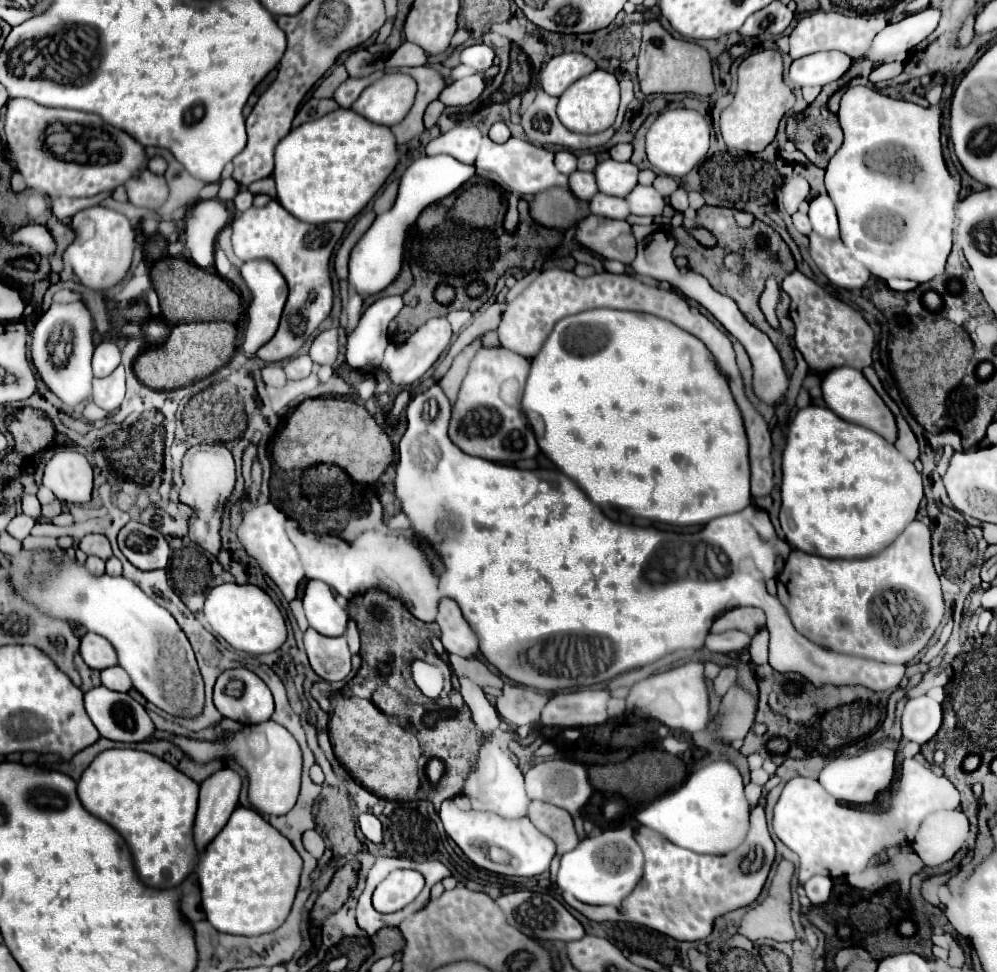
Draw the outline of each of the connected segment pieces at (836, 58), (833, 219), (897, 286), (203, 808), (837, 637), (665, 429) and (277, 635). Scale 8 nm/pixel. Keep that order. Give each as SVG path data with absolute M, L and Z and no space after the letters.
M817 52L803 56L791 64L789 78L799 86L825 86L839 80L853 60L843 52Z
M821 194L811 200L809 208L809 218L813 224L813 230L821 234L823 238L839 238L839 224L837 224L837 214L831 198L827 194Z
M891 278L889 280L889 288L891 290L897 290L897 292L909 292L913 288L917 288L919 284L917 282L911 282L911 280L899 280L899 278Z
M223 768L201 782L199 810L195 818L195 844L199 852L221 832L239 804L243 778L237 770Z
M919 520L911 522L891 546L871 558L831 560L801 550L791 550L781 574L777 576L777 598L787 610L795 630L811 642L841 654L889 664L911 662L929 644L945 614L941 582L931 560L931 530Z
M597 308L579 312L575 316L563 318L555 324L551 336L543 344L541 352L531 360L531 374L527 378L525 394L523 394L523 412L537 412L545 422L545 434L539 440L539 448L571 478L575 480L585 494L595 504L615 504L625 508L631 516L651 518L675 526L693 526L693 524L707 524L713 518L735 514L751 504L749 494L749 444L747 434L743 428L741 412L731 396L727 378L719 372L715 358L707 350L707 346L695 338L693 334L681 330L669 320L657 318L653 314L641 312L627 312L627 310L611 310L611 308Z
M221 584L213 588L205 600L205 618L209 630L215 636L225 638L235 650L247 652L253 656L275 652L287 640L287 626L283 614L271 596L253 584Z

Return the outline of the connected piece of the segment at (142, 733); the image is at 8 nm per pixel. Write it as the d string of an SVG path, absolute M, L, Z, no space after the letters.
M103 686L93 688L85 692L85 710L93 720L95 728L99 730L99 734L115 742L129 742L129 744L143 742L143 740L149 740L155 732L155 724L149 718L147 710L137 700L133 700L129 694L123 694L123 692L113 692Z

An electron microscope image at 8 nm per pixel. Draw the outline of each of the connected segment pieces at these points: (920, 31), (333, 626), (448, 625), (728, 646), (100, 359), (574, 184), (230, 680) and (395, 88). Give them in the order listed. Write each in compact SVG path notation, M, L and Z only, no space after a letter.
M925 8L917 14L903 18L901 22L887 24L873 40L873 46L867 56L859 60L871 60L875 66L885 62L885 56L909 52L919 42L923 42L939 24L941 10Z
M309 580L303 594L303 606L311 628L325 636L343 636L349 616L337 604L331 588L325 582Z
M441 600L437 624L441 628L441 642L449 654L471 658L479 652L479 640L463 618L463 614L459 612L459 604L455 604L455 600Z
M727 630L723 634L709 634L705 646L711 652L741 652L751 644L751 636L743 630Z
M105 340L101 342L97 348L95 348L95 354L93 354L93 374L97 378L103 378L103 376L109 376L121 362L121 354L119 354L119 348L115 342L111 340Z
M579 170L569 176L569 188L579 200L591 200L591 196L599 192L593 172L579 172Z
M247 668L225 670L217 678L213 700L223 716L243 724L259 724L273 714L271 690Z
M389 72L371 82L351 108L375 124L395 126L411 110L415 92L417 84L409 74Z

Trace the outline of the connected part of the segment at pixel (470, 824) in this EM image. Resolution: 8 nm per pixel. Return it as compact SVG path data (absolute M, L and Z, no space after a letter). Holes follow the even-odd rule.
M445 800L441 804L441 822L445 826L445 832L455 840L455 844L465 852L465 856L489 870L489 872L497 872L497 874L505 874L505 876L537 876L549 870L551 860L555 856L555 844L551 838L547 838L545 834L541 834L527 816L519 818L519 820L507 820L501 818L499 814L493 812L475 812L475 810L459 810L453 800ZM493 850L501 850L505 854L503 862L493 860L491 852Z

